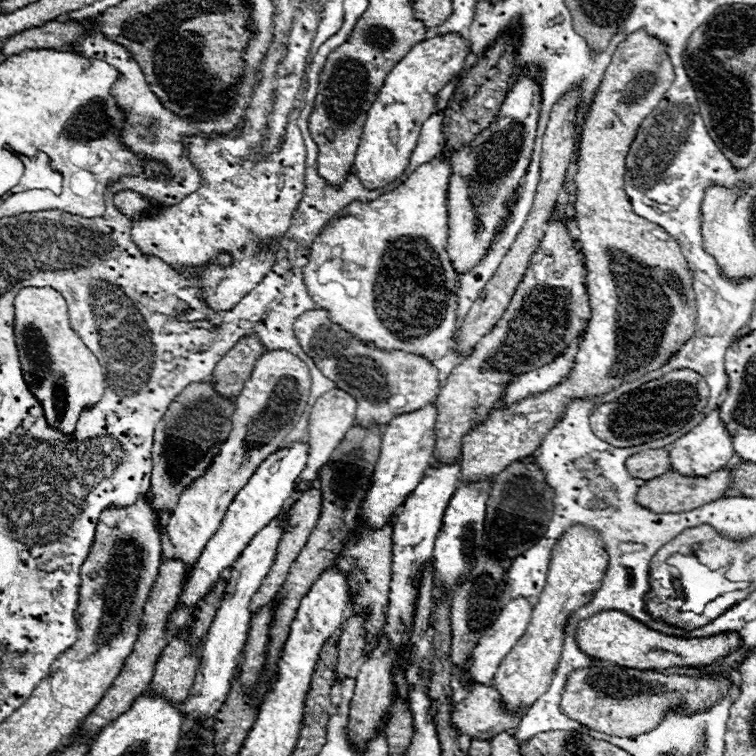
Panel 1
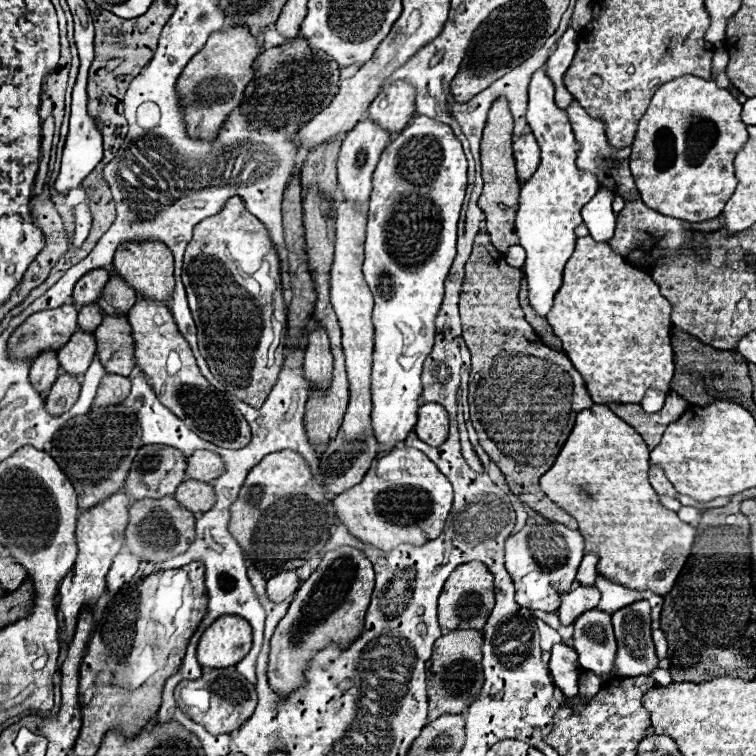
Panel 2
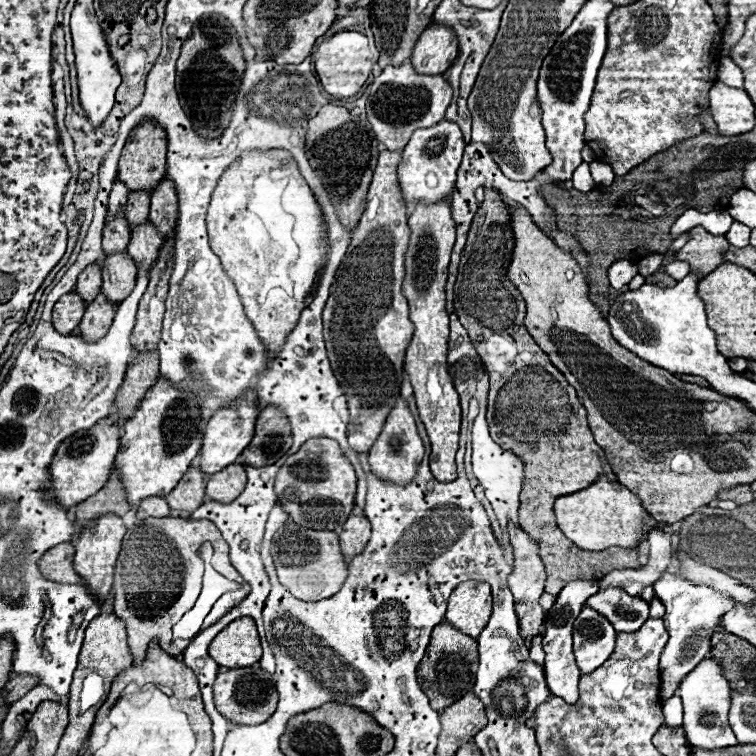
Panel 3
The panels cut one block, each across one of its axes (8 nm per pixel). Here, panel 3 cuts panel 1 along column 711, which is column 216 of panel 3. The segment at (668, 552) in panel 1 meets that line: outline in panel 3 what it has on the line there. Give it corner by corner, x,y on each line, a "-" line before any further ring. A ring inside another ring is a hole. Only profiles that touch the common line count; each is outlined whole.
172,516
146,518
126,532
114,574
114,614
126,624
128,648
136,666
144,660
146,646
154,638
160,640
162,650
176,656
172,650
172,626
188,612
202,586
202,544
220,538
220,530
208,520

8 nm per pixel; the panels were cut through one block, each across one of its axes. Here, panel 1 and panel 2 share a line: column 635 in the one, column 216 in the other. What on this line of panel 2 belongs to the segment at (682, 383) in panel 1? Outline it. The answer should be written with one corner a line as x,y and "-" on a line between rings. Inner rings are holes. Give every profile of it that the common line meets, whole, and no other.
138,300
134,304
134,308
128,312
128,324
132,326
132,336
134,336
134,360
136,360
136,368
140,368
142,374
146,374
148,382
152,384
152,388
156,390
156,396
160,398
160,402
172,410
180,420
186,422
186,426
190,430
194,430
200,438
224,448
240,448
246,446
250,442
250,426
244,420
244,416
236,410
234,402
218,392
212,384
208,384
208,380
200,374
196,360
192,356
192,350
188,346
188,342
182,338
182,334
178,332
174,318
168,310
168,306
164,302
152,302
152,300
-
160,314
162,316
162,326
158,326
154,322
154,316
-
170,352
176,352
182,360
182,368
178,374
170,376
168,368
166,368
166,360

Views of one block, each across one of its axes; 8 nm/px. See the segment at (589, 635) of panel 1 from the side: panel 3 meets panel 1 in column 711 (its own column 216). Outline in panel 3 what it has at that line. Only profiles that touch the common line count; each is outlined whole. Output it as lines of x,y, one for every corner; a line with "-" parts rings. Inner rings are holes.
244,616
228,624
210,644
210,656
224,668
246,668
260,660
262,648
252,618

